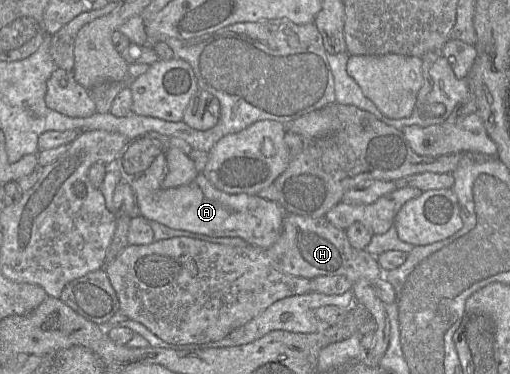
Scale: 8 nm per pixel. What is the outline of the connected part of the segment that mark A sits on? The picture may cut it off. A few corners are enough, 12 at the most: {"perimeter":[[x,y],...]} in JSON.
{"perimeter":[[202,173],[135,195],[169,228],[240,237],[267,250],[287,215],[257,194],[228,194]]}

